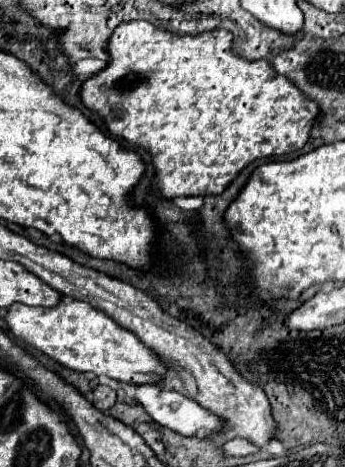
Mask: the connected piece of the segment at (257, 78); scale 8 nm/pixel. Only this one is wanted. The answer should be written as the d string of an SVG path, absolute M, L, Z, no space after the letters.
M129 21L129 23L121 23L111 39L109 39L109 45L107 45L107 53L109 53L109 61L107 65L95 73L93 77L85 79L81 83L81 101L87 109L95 111L97 115L103 117L105 121L105 127L109 129L111 135L127 141L129 145L135 145L135 147L141 147L145 149L147 153L151 153L151 159L153 159L153 167L155 167L155 177L153 177L153 187L159 195L167 197L167 199L173 199L173 197L189 197L189 195L221 195L223 189L237 177L237 173L249 165L251 161L255 159L263 159L263 157L279 157L279 155L289 155L297 149L301 149L307 139L309 139L309 131L311 131L311 125L319 113L317 109L317 103L315 101L309 101L305 97L305 93L301 93L287 77L279 77L271 67L269 63L265 61L245 61L237 55L231 53L231 41L233 41L233 35L225 29L217 29L217 31L209 31L209 33L201 33L197 37L193 35L185 35L185 37L179 37L179 35L171 35L167 31L161 31L157 27L153 27L149 21Z

